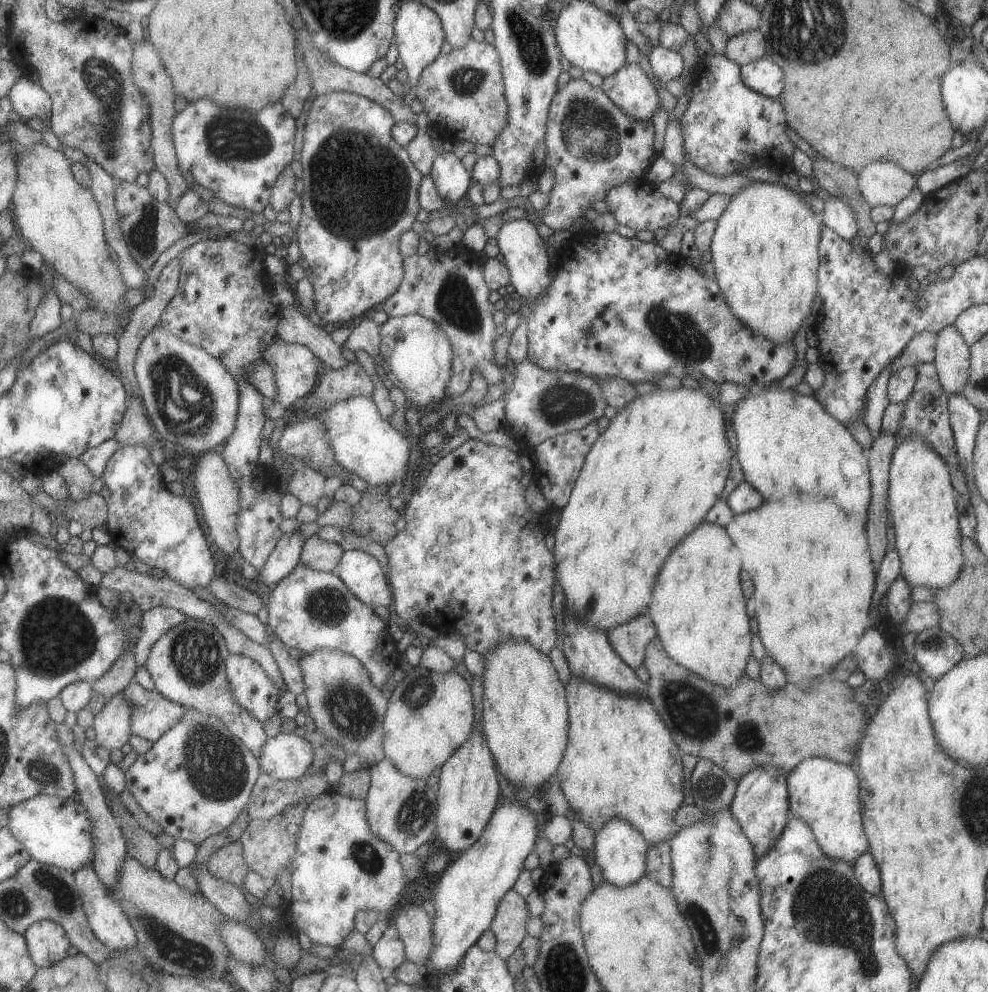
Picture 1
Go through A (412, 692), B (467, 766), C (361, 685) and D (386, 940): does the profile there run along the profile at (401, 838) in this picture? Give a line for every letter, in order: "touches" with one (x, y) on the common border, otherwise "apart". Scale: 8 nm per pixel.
A: touches (400, 771)
B: touches (435, 813)
C: touches (377, 762)
D: apart

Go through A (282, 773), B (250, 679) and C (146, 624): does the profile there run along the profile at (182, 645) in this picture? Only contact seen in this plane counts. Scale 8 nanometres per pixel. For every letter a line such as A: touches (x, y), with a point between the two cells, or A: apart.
A: touches (260, 747)
B: touches (233, 695)
C: touches (159, 636)

